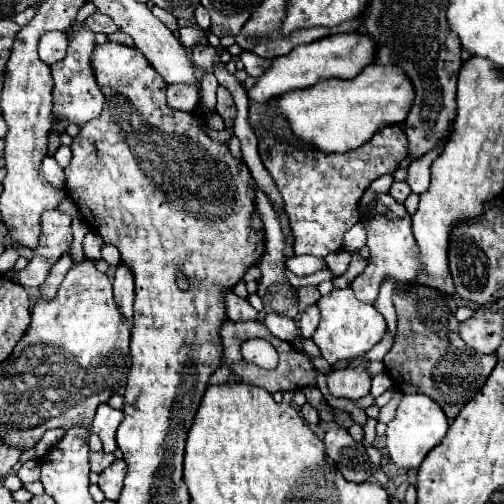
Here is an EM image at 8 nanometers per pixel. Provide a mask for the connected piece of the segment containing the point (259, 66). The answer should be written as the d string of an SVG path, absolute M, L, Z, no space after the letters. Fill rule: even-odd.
M242 52L240 60L242 60L248 76L254 76L254 78L258 78L272 64L272 60L262 60L262 58L258 58L256 54L250 54L250 52Z

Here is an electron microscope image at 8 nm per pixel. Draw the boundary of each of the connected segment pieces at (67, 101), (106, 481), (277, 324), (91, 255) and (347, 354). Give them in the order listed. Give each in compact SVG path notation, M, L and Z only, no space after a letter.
M72 22L70 28L70 44L68 44L68 52L66 58L62 62L56 62L50 66L52 70L52 80L54 80L54 90L52 90L52 98L54 98L54 114L58 118L58 124L54 124L58 128L58 132L64 132L66 124L74 122L74 124L82 124L88 122L92 118L96 118L102 112L102 92L98 90L96 78L90 70L90 54L94 50L94 32L86 26L86 22Z
M114 460L112 466L108 466L106 470L100 472L98 486L106 494L108 500L116 500L120 496L124 474L126 474L126 462L124 460Z
M268 314L264 324L272 332L272 336L276 336L280 340L290 342L298 336L298 328L294 326L292 318L286 318L286 316L280 316L280 314Z
M94 232L86 234L86 238L84 238L84 254L86 254L88 260L100 260L102 258L102 246L104 246L104 242Z
M352 288L332 290L330 294L326 294L318 300L318 308L320 308L322 318L320 318L320 324L318 324L316 332L312 334L312 340L330 364L336 364L338 360L350 360L350 358L366 354L386 334L384 316L374 306L370 306L366 302L360 302L354 296Z

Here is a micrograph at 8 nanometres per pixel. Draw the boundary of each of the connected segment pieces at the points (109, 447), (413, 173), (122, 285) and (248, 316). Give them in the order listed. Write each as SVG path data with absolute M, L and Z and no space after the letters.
M108 404L98 406L94 422L92 422L92 432L100 436L104 444L104 452L114 452L116 450L116 430L120 422L124 420L124 412L116 410Z
M447 139L441 140L428 154L424 154L422 158L414 160L414 162L408 166L406 182L410 184L412 192L424 194L424 192L428 190L428 184L430 184L430 162L433 162L443 152L446 143Z
M122 264L116 268L116 276L114 276L114 300L120 312L126 316L126 320L132 320L134 276L130 276L130 270L126 270L126 266Z
M232 290L224 292L224 300L226 300L226 316L230 320L256 320L258 318L258 312L244 298L238 298Z

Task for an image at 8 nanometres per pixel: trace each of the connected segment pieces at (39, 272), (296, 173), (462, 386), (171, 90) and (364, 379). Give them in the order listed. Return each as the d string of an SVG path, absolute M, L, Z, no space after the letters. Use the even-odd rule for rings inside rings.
M48 210L40 222L38 246L32 250L32 260L22 272L8 271L11 280L20 282L24 287L40 288L46 280L52 266L72 244L70 218L58 210Z
M274 100L250 104L250 124L258 134L262 162L284 198L284 210L294 230L296 254L324 258L340 250L342 234L358 222L358 200L364 190L382 174L394 172L400 160L408 156L408 140L400 126L386 126L372 136L370 144L344 154L318 154L318 150L298 146L286 134L286 120L274 110Z
M414 290L406 300L394 296L394 306L398 312L398 336L384 356L386 372L402 394L418 392L436 400L452 422L462 406L486 384L496 358L494 354L474 354L474 350L464 346L458 334L458 320L454 318L454 298L446 298L436 290Z
M168 86L166 90L168 106L182 112L192 112L198 106L198 88L196 86Z
M356 358L348 368L344 370L332 370L326 374L328 390L334 398L364 398L370 392L370 376L366 372L364 358Z

